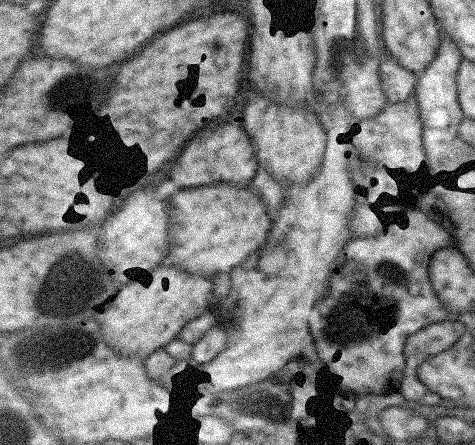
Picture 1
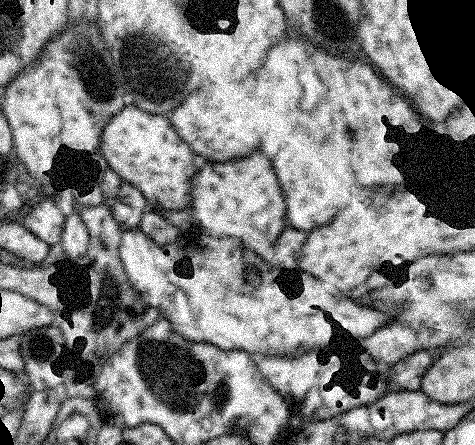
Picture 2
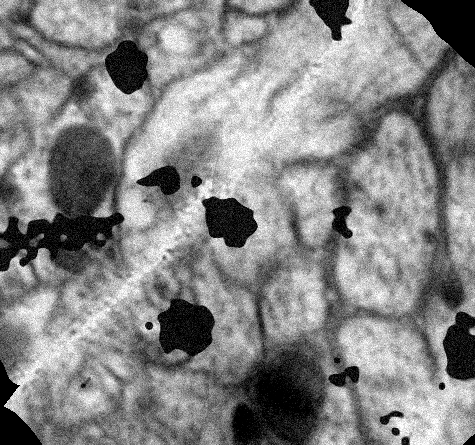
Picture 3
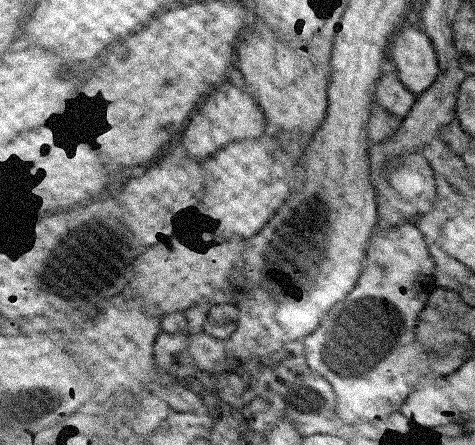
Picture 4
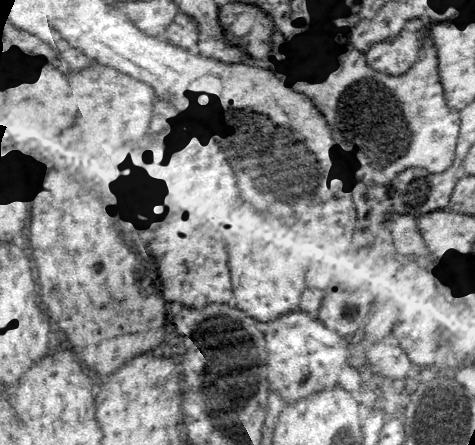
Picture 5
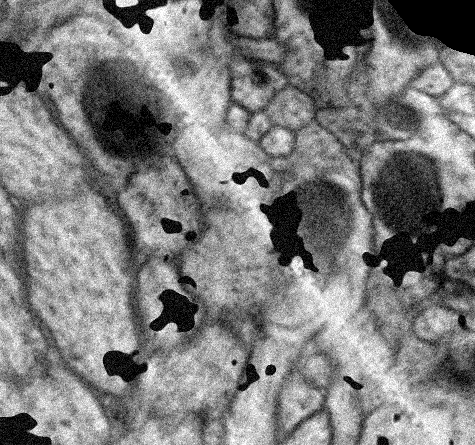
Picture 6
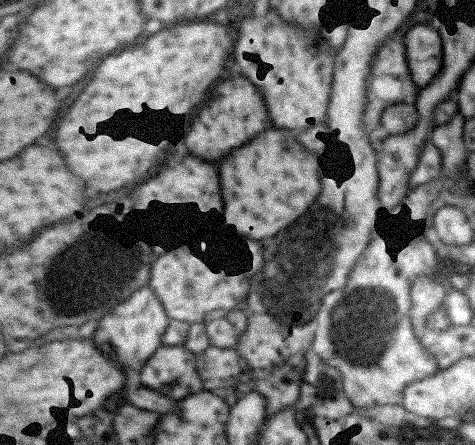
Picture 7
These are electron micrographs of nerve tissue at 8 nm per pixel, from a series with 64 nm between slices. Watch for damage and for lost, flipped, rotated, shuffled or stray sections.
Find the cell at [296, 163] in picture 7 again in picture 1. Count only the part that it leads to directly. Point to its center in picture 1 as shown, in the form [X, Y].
[214, 229]

